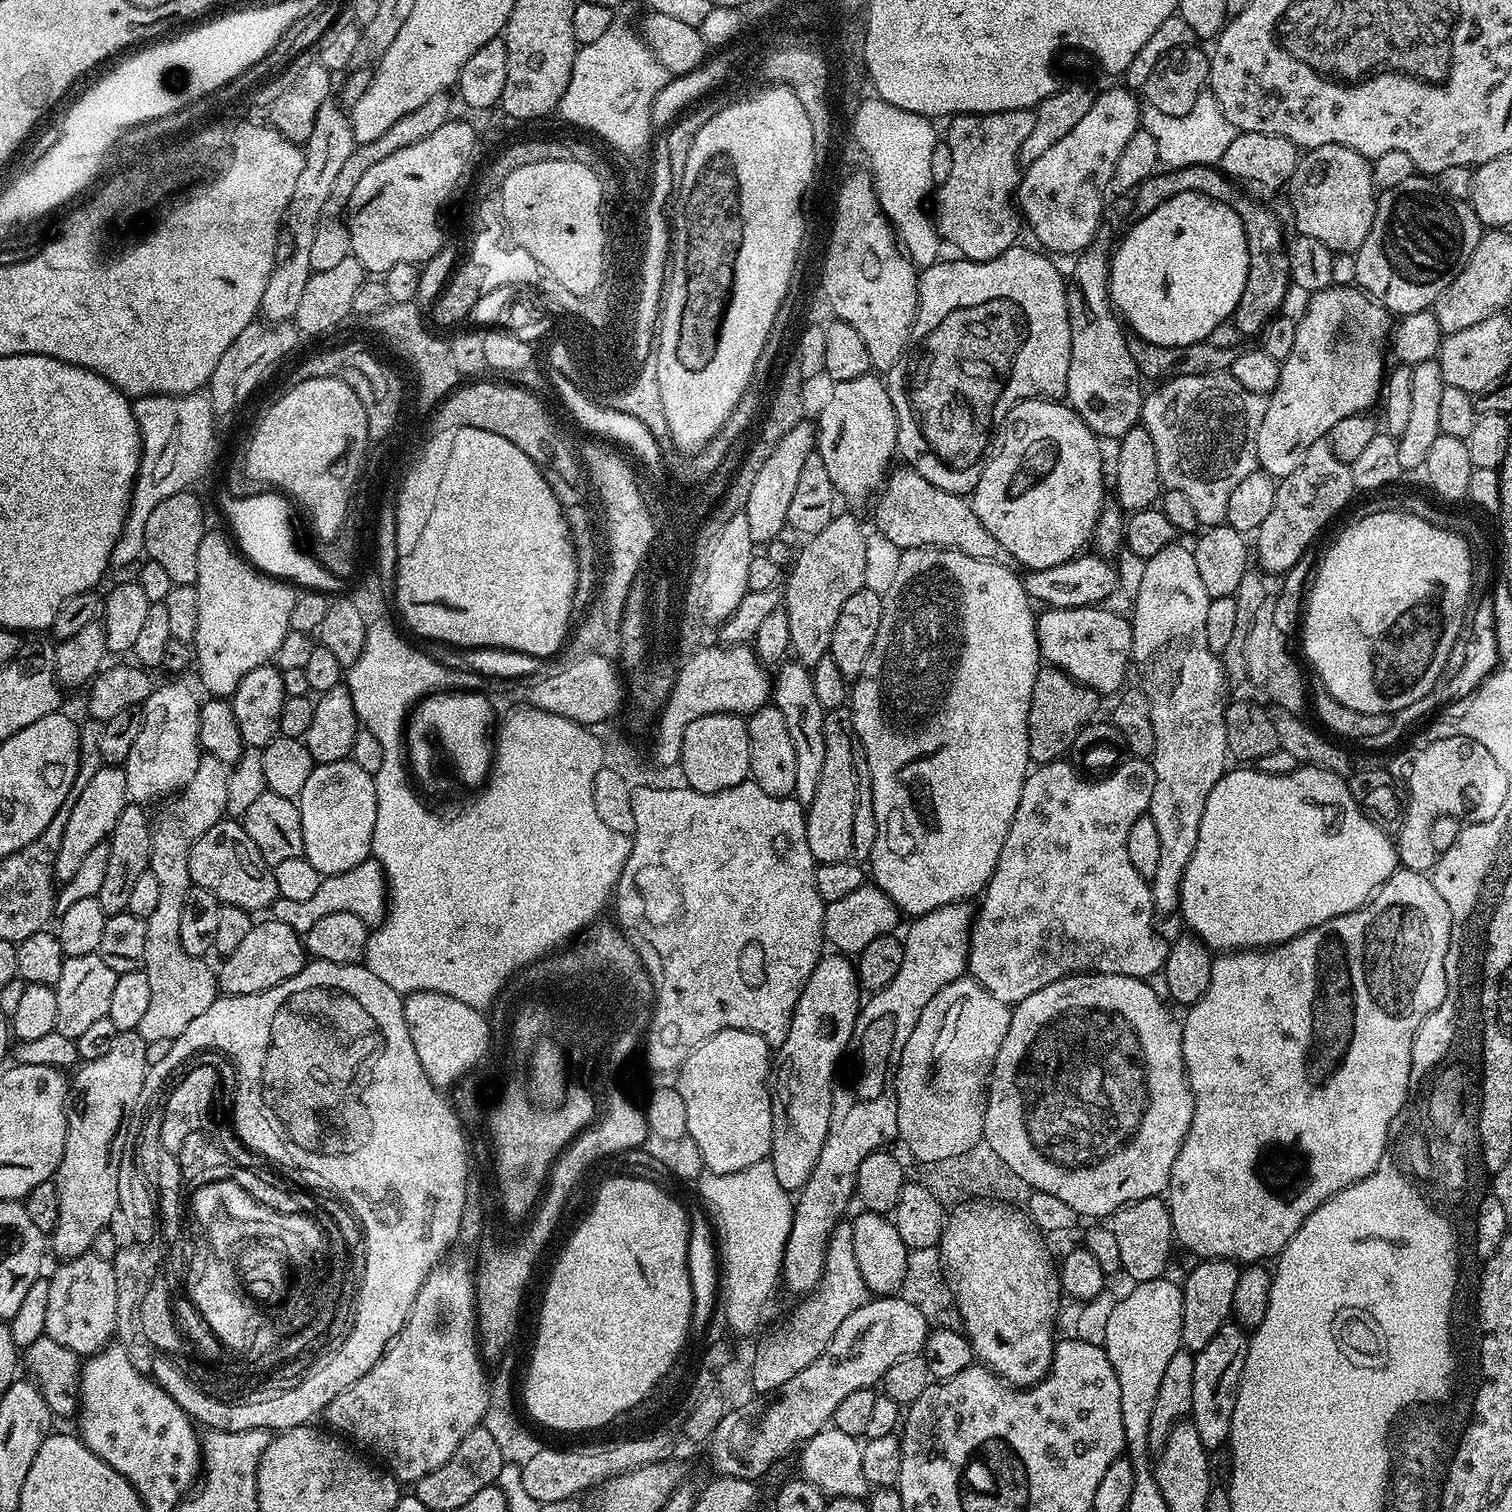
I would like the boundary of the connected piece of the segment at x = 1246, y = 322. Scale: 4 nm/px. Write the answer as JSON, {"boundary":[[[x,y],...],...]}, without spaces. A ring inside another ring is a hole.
{"boundary":[[[1283,237],[1276,240],[1276,248],[1272,252],[1252,252],[1248,257],[1248,277],[1244,287],[1244,297],[1238,302],[1228,319],[1212,331],[1210,341],[1214,346],[1225,347],[1229,344],[1240,344],[1247,336],[1263,333],[1267,323],[1273,316],[1281,311],[1284,304],[1284,295],[1290,289],[1290,277],[1288,275],[1288,253]]]}

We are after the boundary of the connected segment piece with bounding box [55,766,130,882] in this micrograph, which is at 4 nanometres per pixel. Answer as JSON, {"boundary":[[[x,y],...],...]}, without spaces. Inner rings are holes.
{"boundary":[[[101,766],[98,774],[94,774],[94,778],[90,778],[88,785],[82,789],[82,794],[78,794],[78,798],[71,801],[70,818],[66,818],[66,830],[62,830],[62,842],[56,851],[57,881],[65,882],[78,874],[78,866],[82,866],[86,854],[90,854],[94,846],[105,843],[112,835],[118,822],[118,814],[122,814],[129,802],[123,767]]]}

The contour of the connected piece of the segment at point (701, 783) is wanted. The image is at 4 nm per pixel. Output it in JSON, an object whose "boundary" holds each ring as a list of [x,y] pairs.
{"boundary":[[[731,712],[706,714],[702,718],[694,718],[686,726],[686,734],[682,734],[682,750],[680,751],[679,771],[684,771],[683,783],[699,792],[721,792],[730,786],[738,786],[749,779],[750,773],[750,738],[745,717],[734,716]]]}

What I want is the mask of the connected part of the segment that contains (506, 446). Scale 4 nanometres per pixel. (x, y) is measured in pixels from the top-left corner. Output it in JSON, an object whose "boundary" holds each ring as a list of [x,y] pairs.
{"boundary":[[[460,430],[460,436],[456,436],[456,452],[452,452],[452,464],[448,464],[448,476],[444,476],[444,492],[440,492],[440,500],[436,500],[436,512],[432,512],[432,520],[428,520],[428,528],[424,528],[424,540],[420,540],[420,548],[416,548],[416,552],[412,552],[412,556],[408,556],[408,560],[404,560],[404,568],[396,568],[394,599],[396,598],[396,604],[400,607],[400,612],[404,615],[405,622],[418,635],[424,636],[423,639],[425,641],[440,641],[446,645],[455,646],[460,650],[467,648],[508,648],[510,651],[522,651],[539,658],[552,655],[555,657],[564,647],[566,637],[570,632],[568,619],[574,615],[572,599],[574,598],[576,581],[578,579],[578,567],[575,550],[572,546],[570,524],[564,521],[564,517],[566,517],[566,512],[561,507],[558,498],[555,497],[554,490],[550,490],[547,475],[542,471],[539,464],[534,463],[525,452],[518,450],[518,446],[514,446],[514,442],[502,438],[502,434],[491,433],[490,430]]]}

